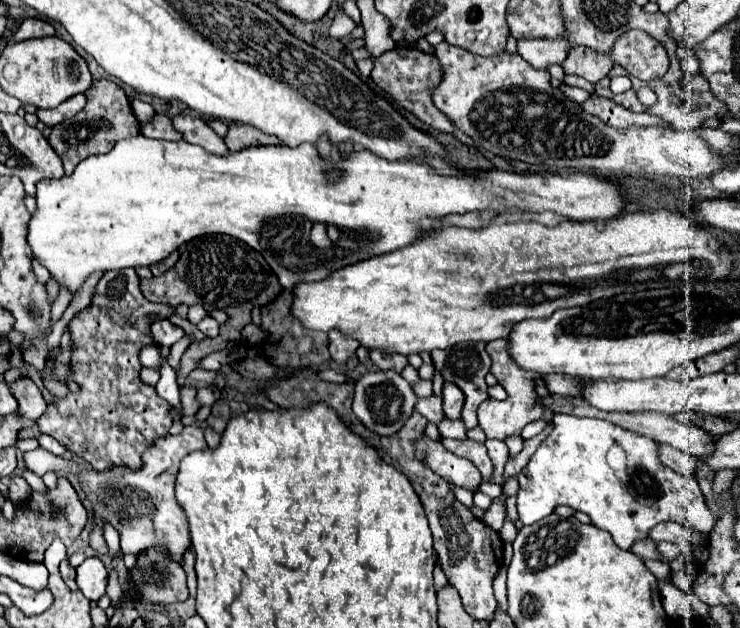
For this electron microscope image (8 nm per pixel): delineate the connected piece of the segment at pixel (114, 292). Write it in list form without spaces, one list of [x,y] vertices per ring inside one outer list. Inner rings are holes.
[[[134,268],[106,272],[96,286],[92,306],[82,310],[70,322],[74,340],[72,368],[74,382],[80,384],[80,394],[54,398],[56,404],[46,408],[38,418],[42,434],[62,442],[70,452],[88,460],[94,470],[110,468],[142,468],[142,454],[154,444],[154,438],[168,436],[172,418],[166,400],[162,400],[154,386],[140,382],[138,352],[142,346],[152,344],[150,316],[168,318],[174,308],[150,304],[140,292],[140,278]]]

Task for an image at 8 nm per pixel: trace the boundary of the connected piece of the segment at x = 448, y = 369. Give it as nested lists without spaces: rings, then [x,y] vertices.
[[[484,342],[458,344],[458,346],[448,348],[448,350],[432,350],[430,356],[432,356],[434,370],[438,370],[446,382],[456,384],[456,386],[464,392],[464,396],[466,396],[466,402],[464,402],[464,408],[462,408],[462,422],[464,422],[466,430],[476,428],[476,426],[478,426],[476,408],[478,408],[478,404],[480,404],[482,400],[488,398],[488,392],[486,392],[488,386],[486,386],[486,382],[484,382],[484,376],[486,376],[488,370],[490,370],[490,356],[488,356],[488,352],[486,352],[486,344],[484,344]]]

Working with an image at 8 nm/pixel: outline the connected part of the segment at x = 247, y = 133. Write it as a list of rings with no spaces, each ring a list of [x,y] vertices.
[[[230,126],[228,128],[228,136],[224,138],[226,146],[230,148],[232,154],[242,152],[242,148],[250,148],[250,146],[260,146],[260,144],[280,144],[280,140],[276,136],[266,136],[264,132],[258,132],[256,128],[246,128],[246,126]]]

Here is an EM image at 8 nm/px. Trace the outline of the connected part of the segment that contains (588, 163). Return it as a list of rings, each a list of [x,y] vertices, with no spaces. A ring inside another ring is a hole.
[[[440,42],[436,46],[436,56],[442,64],[442,70],[444,70],[444,80],[440,82],[440,86],[434,90],[432,94],[432,100],[436,104],[438,110],[442,110],[466,136],[470,136],[478,146],[482,146],[484,150],[496,154],[496,156],[502,156],[510,162],[524,162],[524,164],[530,164],[526,168],[532,168],[532,170],[560,170],[560,168],[578,168],[578,170],[608,170],[608,172],[628,172],[628,174],[654,174],[654,176],[678,176],[678,178],[698,178],[698,176],[708,176],[710,172],[716,172],[716,168],[722,168],[722,156],[714,156],[714,152],[710,152],[710,148],[706,148],[706,142],[698,136],[694,136],[694,132],[690,130],[680,130],[680,132],[674,132],[674,130],[664,130],[664,128],[630,128],[630,132],[618,132],[614,128],[606,128],[606,124],[602,124],[602,120],[598,120],[596,116],[590,116],[588,112],[580,112],[580,106],[572,100],[568,100],[558,88],[552,88],[550,86],[550,80],[548,80],[548,72],[542,70],[538,72],[536,68],[532,68],[530,64],[526,64],[526,60],[522,60],[522,56],[510,56],[506,52],[498,54],[498,56],[492,56],[492,58],[482,58],[478,54],[470,54],[462,48],[456,48],[456,46],[450,46],[446,42]],[[590,134],[598,134],[598,140],[592,142],[588,140]]]

